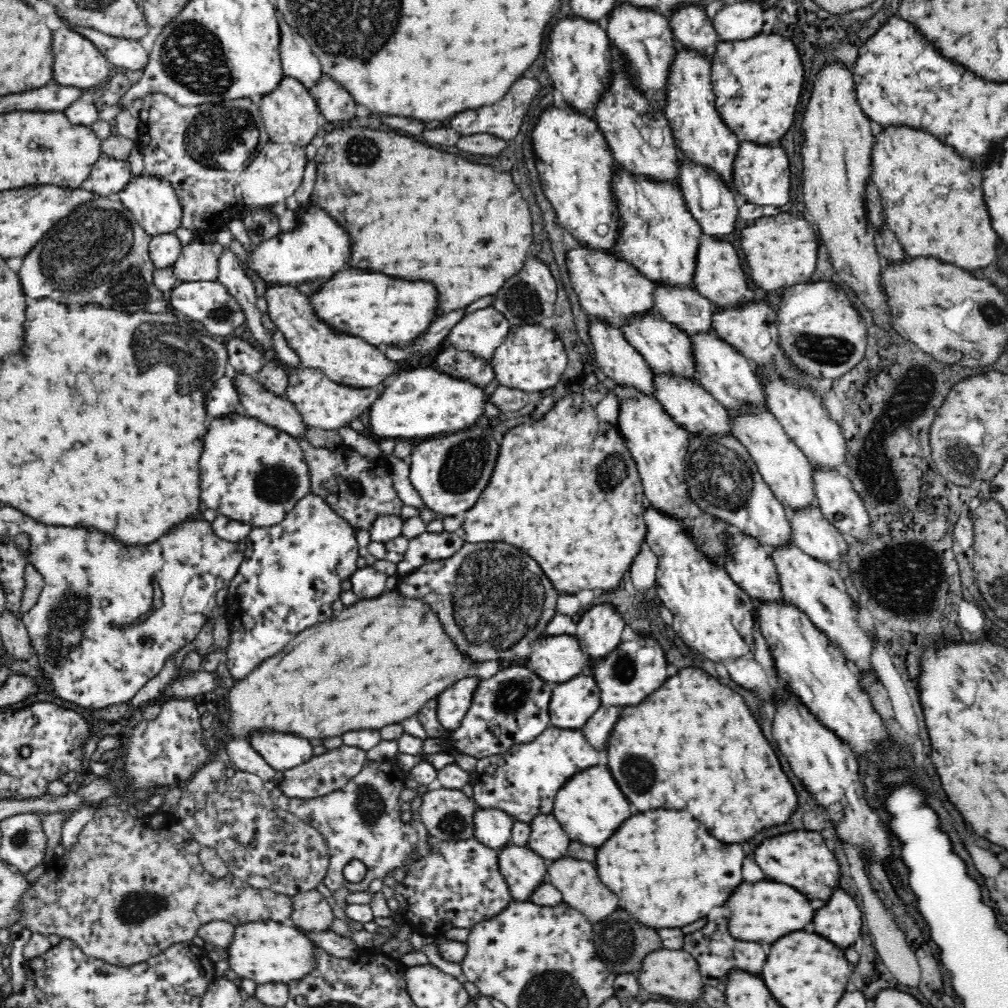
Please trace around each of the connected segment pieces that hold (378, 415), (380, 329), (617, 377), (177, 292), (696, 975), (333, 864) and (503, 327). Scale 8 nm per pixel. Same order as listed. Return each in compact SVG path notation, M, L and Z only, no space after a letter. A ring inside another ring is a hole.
M414 369L402 372L399 376L381 390L382 394L377 395L374 404L370 406L370 432L375 438L424 438L424 436L434 436L442 432L456 432L462 428L472 426L478 418L482 418L482 408L488 400L488 396L482 394L482 390L470 386L468 381L460 381L448 376L446 373L436 371L435 369Z
M356 268L334 274L332 280L324 280L315 293L306 296L308 306L317 320L324 321L337 332L364 338L366 342L380 348L384 344L410 340L418 332L426 330L426 324L432 322L432 302L436 302L434 298L436 294L432 294L432 286L404 282Z
M586 314L586 332L590 336L590 344L594 348L594 358L598 360L598 368L617 384L631 384L640 390L652 392L652 369L647 359L635 346L632 346L623 335L620 326L611 322L610 318L603 318L598 314Z
M218 281L178 282L168 293L167 299L172 311L200 322L204 332L216 338L227 339L238 326L244 324L244 315L238 301Z
M660 949L658 952L650 954L643 962L643 969L638 974L640 984L644 990L648 990L650 994L660 994L665 998L672 1000L680 1000L687 1002L688 1006L692 1006L693 1002L698 1002L703 998L706 984L702 982L703 973L700 965L692 954L688 954L686 950L668 950Z
M382 758L367 760L352 780L328 796L300 800L290 799L276 788L270 791L272 802L278 808L295 814L302 822L323 835L328 847L329 864L322 882L333 893L340 888L349 893L368 892L372 887L372 880L386 880L394 870L400 868L407 872L412 865L419 864L420 856L427 857L438 844L438 838L430 834L423 819L418 822L402 820L400 792L404 781L400 776L394 775L394 771L384 773L384 763L386 761ZM412 844L421 846L422 854L414 853ZM354 858L364 862L367 867L367 874L359 883L346 881L342 874L344 866Z
M490 306L461 318L450 329L448 338L456 350L490 362L512 329L509 320Z

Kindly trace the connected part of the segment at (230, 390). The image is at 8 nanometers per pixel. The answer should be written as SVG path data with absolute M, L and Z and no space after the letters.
M229 372L224 375L211 390L207 398L208 419L224 418L242 412L242 400L235 377Z

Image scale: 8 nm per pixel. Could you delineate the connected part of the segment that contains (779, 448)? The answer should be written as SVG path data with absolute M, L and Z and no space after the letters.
M744 399L736 406L726 407L729 414L729 431L746 446L752 458L758 465L764 480L782 499L786 508L804 506L813 503L815 498L812 492L812 477L808 466L809 458L806 453L794 442L778 418L764 402L755 402L755 399Z

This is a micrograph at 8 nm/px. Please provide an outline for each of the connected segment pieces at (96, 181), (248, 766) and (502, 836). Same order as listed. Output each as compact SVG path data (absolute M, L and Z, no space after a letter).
M100 158L99 162L92 168L90 182L92 182L92 193L96 196L110 196L120 194L128 188L134 176L131 175L131 167L127 160L113 160L112 158Z
M231 742L227 745L230 760L240 769L260 775L264 782L274 780L276 769L256 751L251 742Z
M480 809L475 818L475 837L488 848L501 851L511 844L514 823L507 812Z

